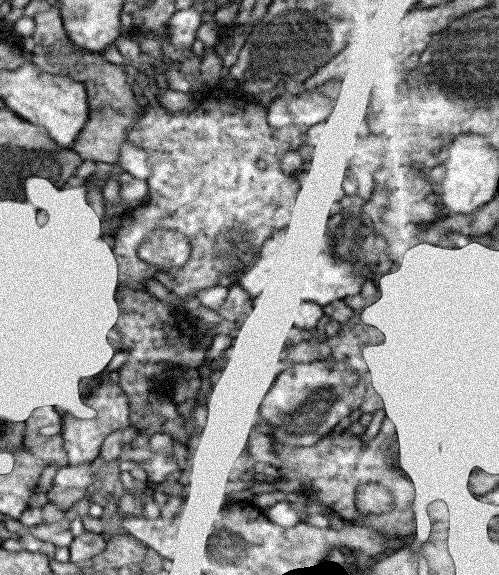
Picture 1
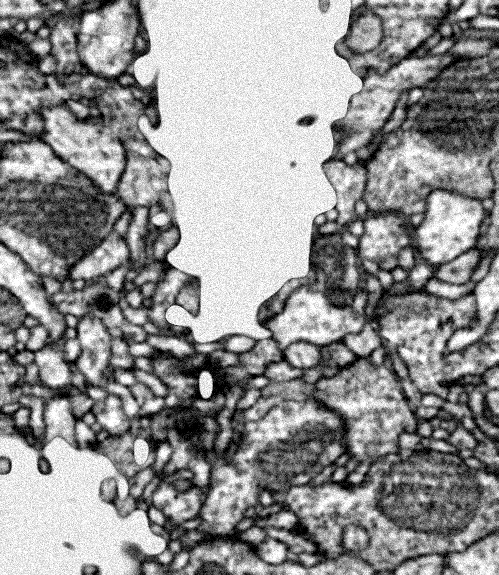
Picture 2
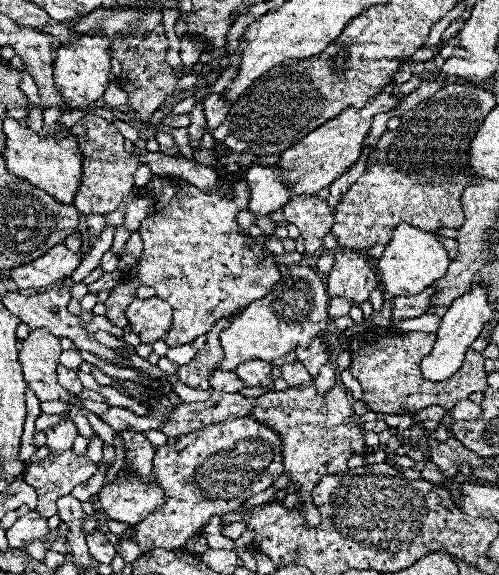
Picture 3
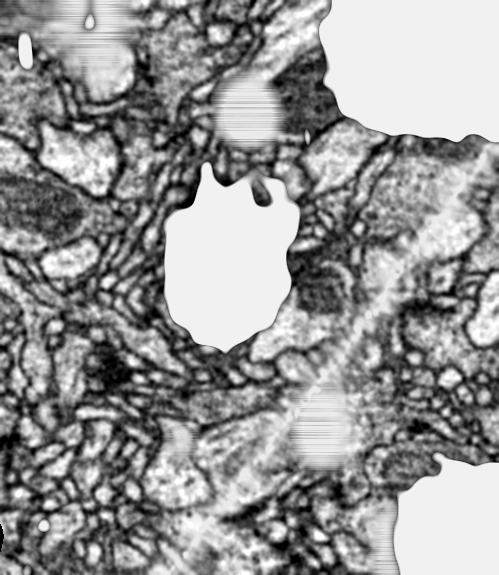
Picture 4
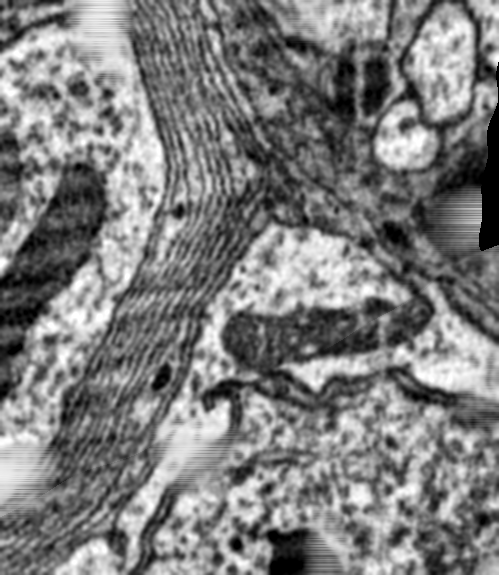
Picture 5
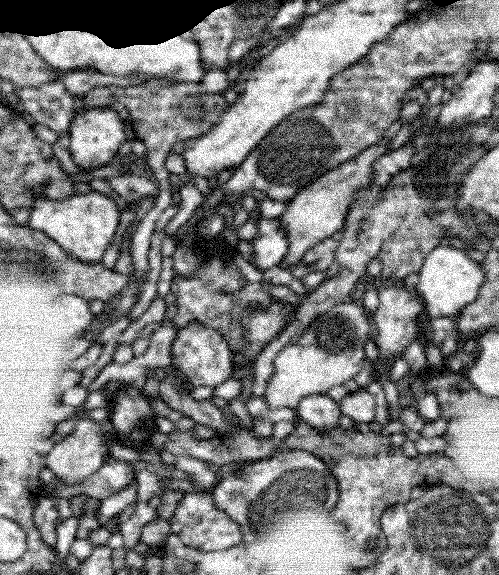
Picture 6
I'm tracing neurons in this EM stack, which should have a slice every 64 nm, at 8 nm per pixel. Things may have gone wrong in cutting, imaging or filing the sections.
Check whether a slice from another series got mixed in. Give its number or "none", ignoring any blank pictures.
5

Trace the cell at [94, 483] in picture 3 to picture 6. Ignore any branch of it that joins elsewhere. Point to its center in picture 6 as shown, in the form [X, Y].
[168, 507]

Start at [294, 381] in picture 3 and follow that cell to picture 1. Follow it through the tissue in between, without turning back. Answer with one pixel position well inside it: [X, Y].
[338, 311]

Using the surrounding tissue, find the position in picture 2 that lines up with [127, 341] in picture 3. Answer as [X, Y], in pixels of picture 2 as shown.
[176, 331]

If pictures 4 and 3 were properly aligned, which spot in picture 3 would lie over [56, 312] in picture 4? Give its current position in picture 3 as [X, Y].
[22, 320]

